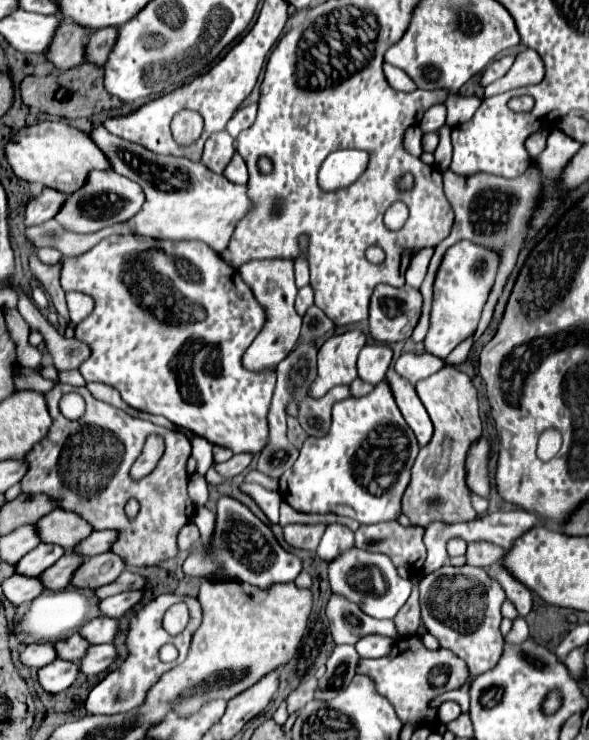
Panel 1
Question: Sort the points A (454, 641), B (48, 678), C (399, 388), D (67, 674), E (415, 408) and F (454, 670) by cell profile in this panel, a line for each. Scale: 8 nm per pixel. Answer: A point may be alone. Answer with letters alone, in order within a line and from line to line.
A
B D
C E
F

